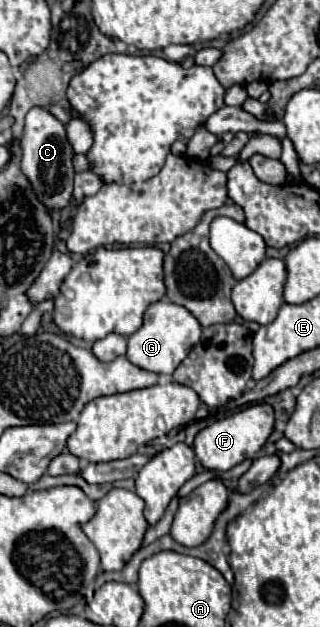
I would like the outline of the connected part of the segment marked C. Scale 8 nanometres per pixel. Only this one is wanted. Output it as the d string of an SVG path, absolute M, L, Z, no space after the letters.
M33 107L25 119L21 139L21 171L29 177L35 193L45 201L47 209L65 209L73 191L73 149L65 137L65 125L45 107Z

